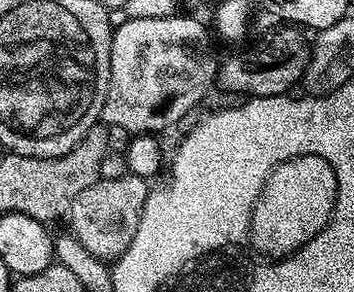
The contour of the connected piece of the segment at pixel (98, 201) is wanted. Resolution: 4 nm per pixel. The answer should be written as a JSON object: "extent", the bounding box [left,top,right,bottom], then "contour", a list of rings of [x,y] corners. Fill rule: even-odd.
{"extent":[69,173,149,261],"contour":[[[123,173],[116,179],[100,178],[98,183],[89,185],[73,201],[69,212],[71,219],[70,234],[74,235],[89,253],[104,261],[114,261],[133,241],[133,233],[137,233],[137,225],[141,221],[141,209],[147,200],[149,183],[146,178]]]}

